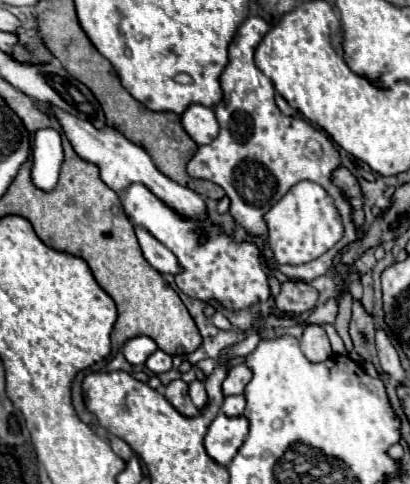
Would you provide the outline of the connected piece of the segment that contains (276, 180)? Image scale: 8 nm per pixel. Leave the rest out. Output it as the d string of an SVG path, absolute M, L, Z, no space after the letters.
M249 16L239 26L237 36L229 44L229 62L221 74L223 100L215 106L215 116L221 128L219 136L211 144L197 148L195 156L187 164L187 174L191 178L205 178L219 184L225 190L225 194L231 198L231 208L229 208L231 216L253 236L255 234L263 236L267 232L263 224L263 214L277 200L281 200L293 184L301 180L311 180L323 186L327 194L333 198L335 208L341 216L345 228L343 238L323 256L307 264L279 266L279 270L287 278L311 282L319 276L325 276L333 268L333 258L345 246L357 240L357 232L351 224L351 206L345 202L339 188L331 182L331 172L341 164L337 148L333 146L329 136L323 130L315 128L311 122L303 118L285 116L275 104L273 82L253 64L253 52L267 32L269 32L269 24L259 16Z

